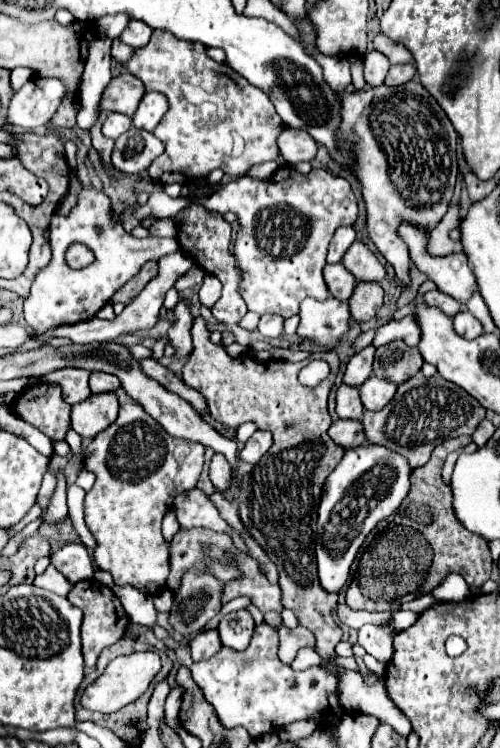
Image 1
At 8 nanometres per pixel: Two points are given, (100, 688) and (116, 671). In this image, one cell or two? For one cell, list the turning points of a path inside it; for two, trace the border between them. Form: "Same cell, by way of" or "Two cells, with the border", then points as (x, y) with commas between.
Same cell, by way of (112, 682)

